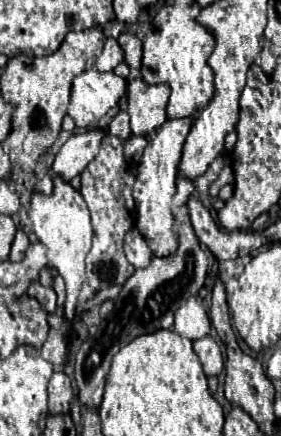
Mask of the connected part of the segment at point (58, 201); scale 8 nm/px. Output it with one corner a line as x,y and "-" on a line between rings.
57,178
55,180
55,190
53,190
51,196
43,196
43,194
33,192
29,218
33,222
33,232
37,234
39,242
47,248
49,266
55,268
65,280
65,288
67,288
65,318
71,322
75,318
77,296
81,292
81,284
83,284
83,278
85,278
85,256
91,248
91,238
93,238
93,228
91,228
91,218
89,218
87,204
71,184

